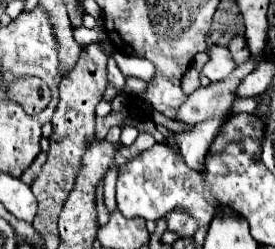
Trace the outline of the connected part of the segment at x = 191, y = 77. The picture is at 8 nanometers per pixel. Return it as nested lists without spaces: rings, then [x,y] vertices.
[[[189,67],[189,71],[183,75],[181,87],[183,87],[183,91],[185,91],[187,95],[193,93],[193,91],[199,87],[199,73],[197,73],[193,67]]]

